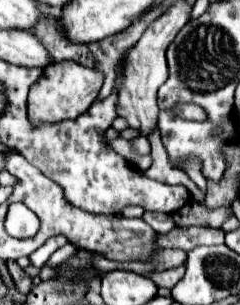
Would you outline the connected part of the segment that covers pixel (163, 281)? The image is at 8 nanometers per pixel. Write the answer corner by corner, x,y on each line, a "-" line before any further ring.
179,265
179,267
173,267
173,269
167,269
167,271
161,271
161,273
151,273
149,279
153,279
157,283
157,287
167,287
167,289
173,289
177,281
181,281
181,277
185,275
185,265

